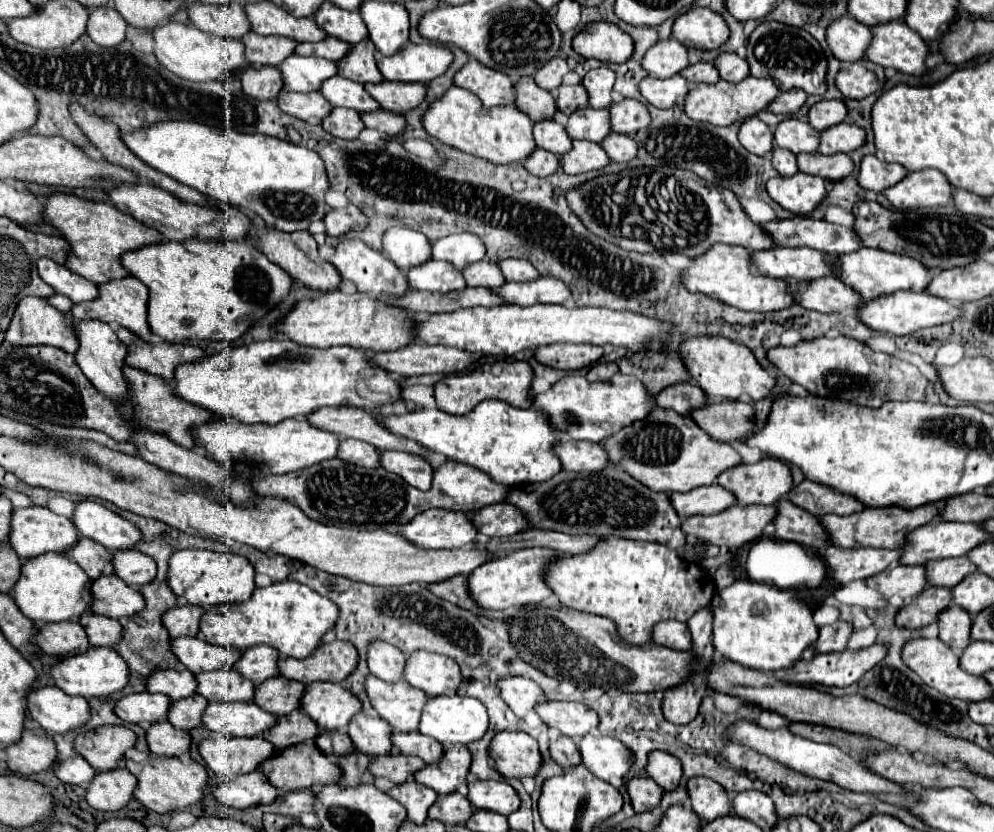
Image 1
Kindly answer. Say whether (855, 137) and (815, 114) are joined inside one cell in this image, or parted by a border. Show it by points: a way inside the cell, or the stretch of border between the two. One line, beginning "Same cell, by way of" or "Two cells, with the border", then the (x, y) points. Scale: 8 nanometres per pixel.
Two cells, with the border (820, 133), (824, 132), (825, 130), (831, 129), (831, 126), (838, 126), (841, 122), (849, 120)

